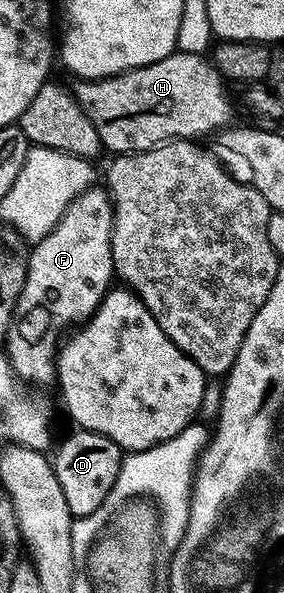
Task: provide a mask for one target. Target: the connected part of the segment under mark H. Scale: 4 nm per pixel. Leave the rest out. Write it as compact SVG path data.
M180 50L173 52L169 56L165 56L161 60L157 60L153 64L145 64L138 66L132 70L122 70L120 74L110 74L107 78L97 78L94 80L79 80L73 86L73 93L75 98L81 104L81 108L85 112L85 116L89 116L89 120L93 120L93 124L97 128L97 136L101 136L103 141L104 151L110 152L112 155L116 154L135 154L139 150L151 150L155 146L162 146L164 142L170 142L177 138L186 138L188 140L202 139L202 134L214 135L216 132L224 129L232 121L231 118L231 102L227 99L227 90L225 79L210 61L207 62L202 53L192 52L189 50Z

